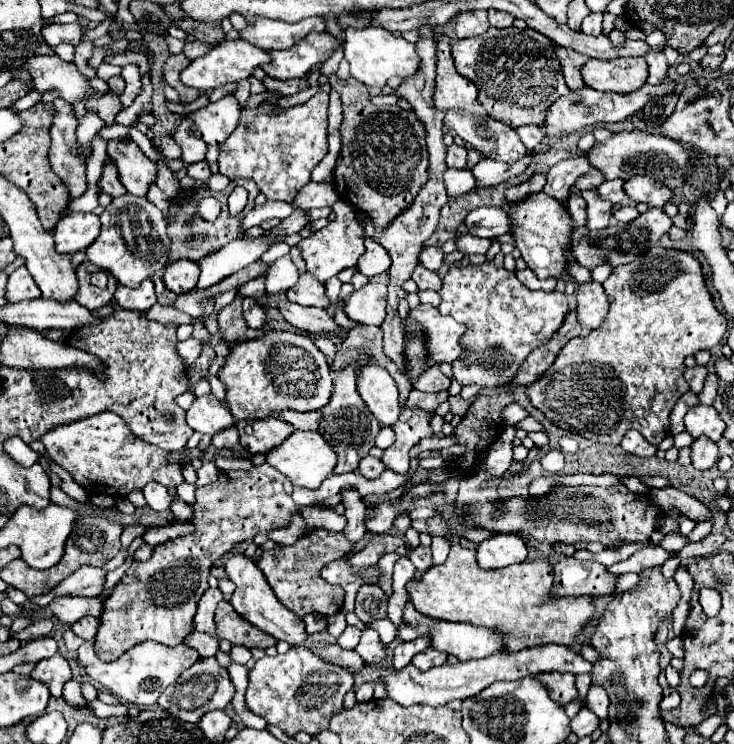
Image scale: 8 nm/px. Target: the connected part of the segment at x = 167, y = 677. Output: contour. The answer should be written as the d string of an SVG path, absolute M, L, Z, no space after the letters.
M143 641L143 643L135 645L133 649L125 651L119 659L115 659L111 663L97 659L93 643L83 643L77 653L79 653L81 665L85 667L87 675L95 683L105 687L107 691L111 691L119 699L125 699L125 701L135 703L135 705L145 705L145 707L155 705L159 695L165 691L165 687L175 683L175 679L199 659L199 653L183 643L175 645L175 647L167 647L167 645L161 645L155 641Z

